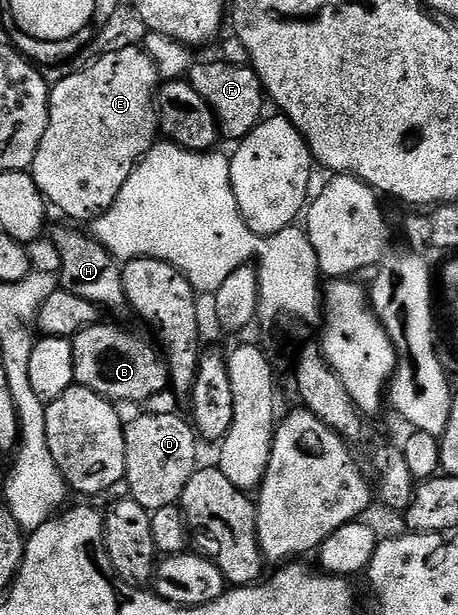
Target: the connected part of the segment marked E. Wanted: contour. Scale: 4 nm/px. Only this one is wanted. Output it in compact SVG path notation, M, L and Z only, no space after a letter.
M129 46L105 54L92 65L52 86L48 128L44 128L44 140L40 140L40 148L36 148L32 173L34 183L53 209L55 206L60 213L78 222L89 223L99 218L114 203L116 196L120 196L120 188L124 188L128 176L132 176L142 157L159 137L156 109L159 85L158 73L145 50Z

